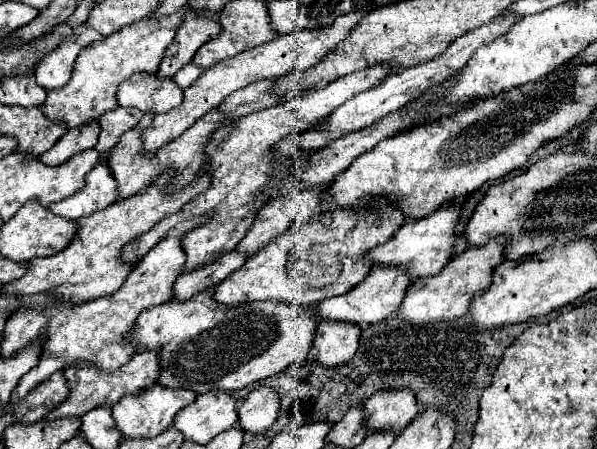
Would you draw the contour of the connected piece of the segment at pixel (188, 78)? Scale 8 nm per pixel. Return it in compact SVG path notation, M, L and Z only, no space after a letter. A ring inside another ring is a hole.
M186 64L182 70L178 70L178 72L174 74L174 80L180 84L180 88L186 90L202 72L204 72L204 70L198 68L198 66L194 66L194 64Z

